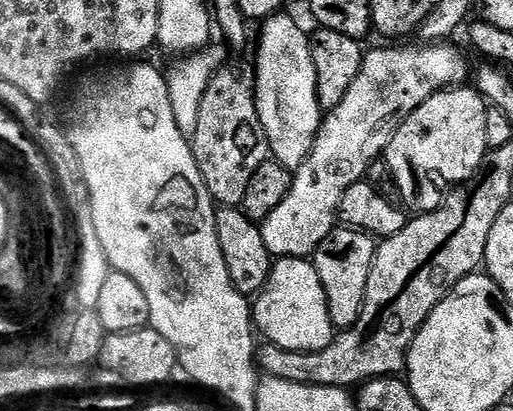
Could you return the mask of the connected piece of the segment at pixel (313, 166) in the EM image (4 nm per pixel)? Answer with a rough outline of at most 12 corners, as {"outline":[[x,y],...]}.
{"outline":[[454,44],[365,51],[260,223],[309,259],[424,100],[468,78]]}

